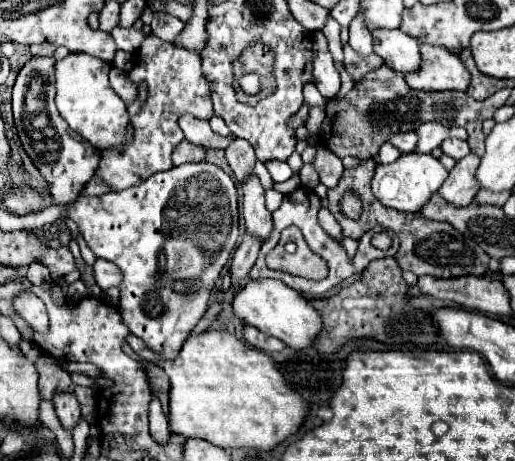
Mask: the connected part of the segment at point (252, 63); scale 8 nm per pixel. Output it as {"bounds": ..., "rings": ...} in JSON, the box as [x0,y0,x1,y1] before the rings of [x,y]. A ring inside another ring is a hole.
{"bounds":[233,45,273,103],"rings":[[[255,45],[251,47],[249,51],[243,51],[243,55],[237,59],[237,63],[233,63],[233,72],[235,81],[233,86],[243,103],[257,103],[259,99],[263,99],[265,95],[269,95],[269,91],[273,91],[273,51],[269,51],[269,47],[265,45]],[[247,73],[257,73],[259,75],[259,83],[261,83],[261,89],[257,95],[247,95],[241,91],[239,85],[239,79]]]}

